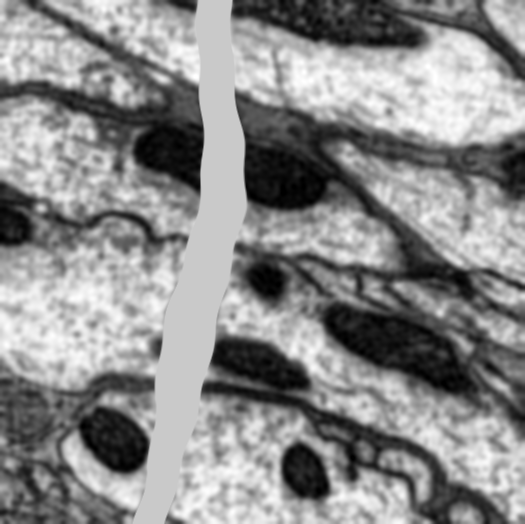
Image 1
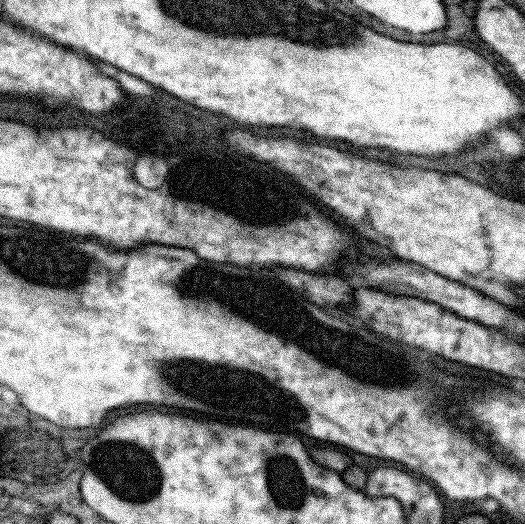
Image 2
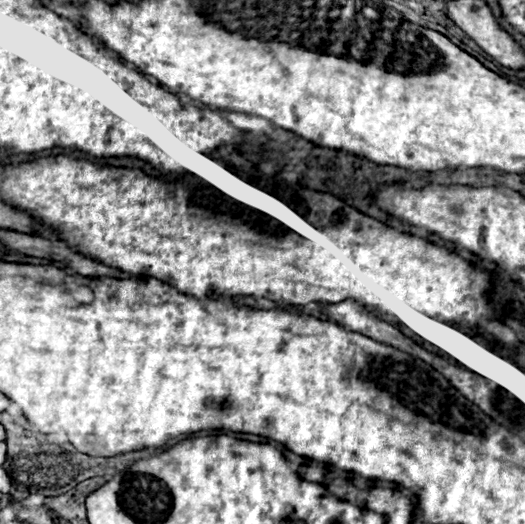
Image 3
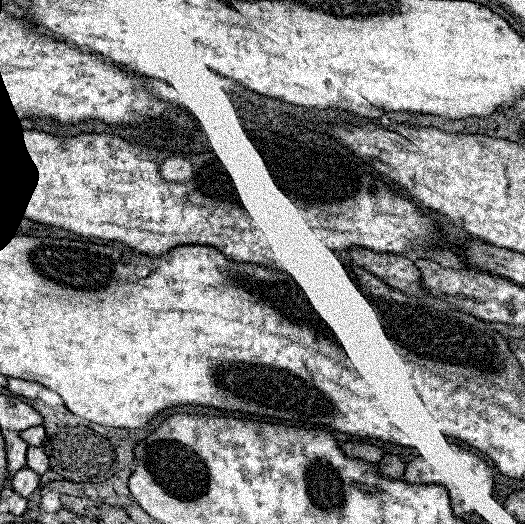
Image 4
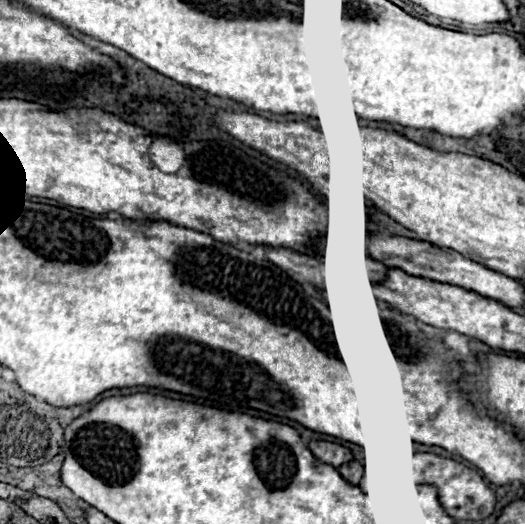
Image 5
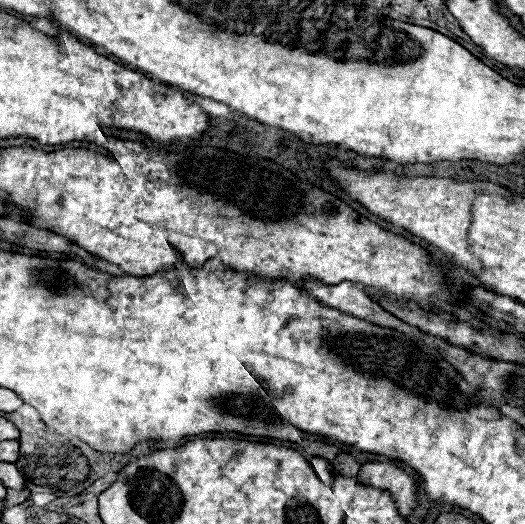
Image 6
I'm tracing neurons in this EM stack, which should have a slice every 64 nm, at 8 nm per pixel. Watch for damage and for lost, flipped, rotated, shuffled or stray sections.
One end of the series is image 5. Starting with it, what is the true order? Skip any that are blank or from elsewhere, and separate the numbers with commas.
5, 2, 4, 1, 6, 3

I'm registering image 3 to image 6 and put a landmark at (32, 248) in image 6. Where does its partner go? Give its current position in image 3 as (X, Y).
(14, 250)

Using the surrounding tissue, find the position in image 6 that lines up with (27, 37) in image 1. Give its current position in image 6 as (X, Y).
(67, 89)

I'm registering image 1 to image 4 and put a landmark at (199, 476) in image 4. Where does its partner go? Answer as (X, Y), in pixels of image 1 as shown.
(130, 442)

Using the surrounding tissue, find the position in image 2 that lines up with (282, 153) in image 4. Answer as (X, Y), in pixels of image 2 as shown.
(232, 176)

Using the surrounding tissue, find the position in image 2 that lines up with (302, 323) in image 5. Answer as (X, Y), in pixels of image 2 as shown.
(300, 331)

